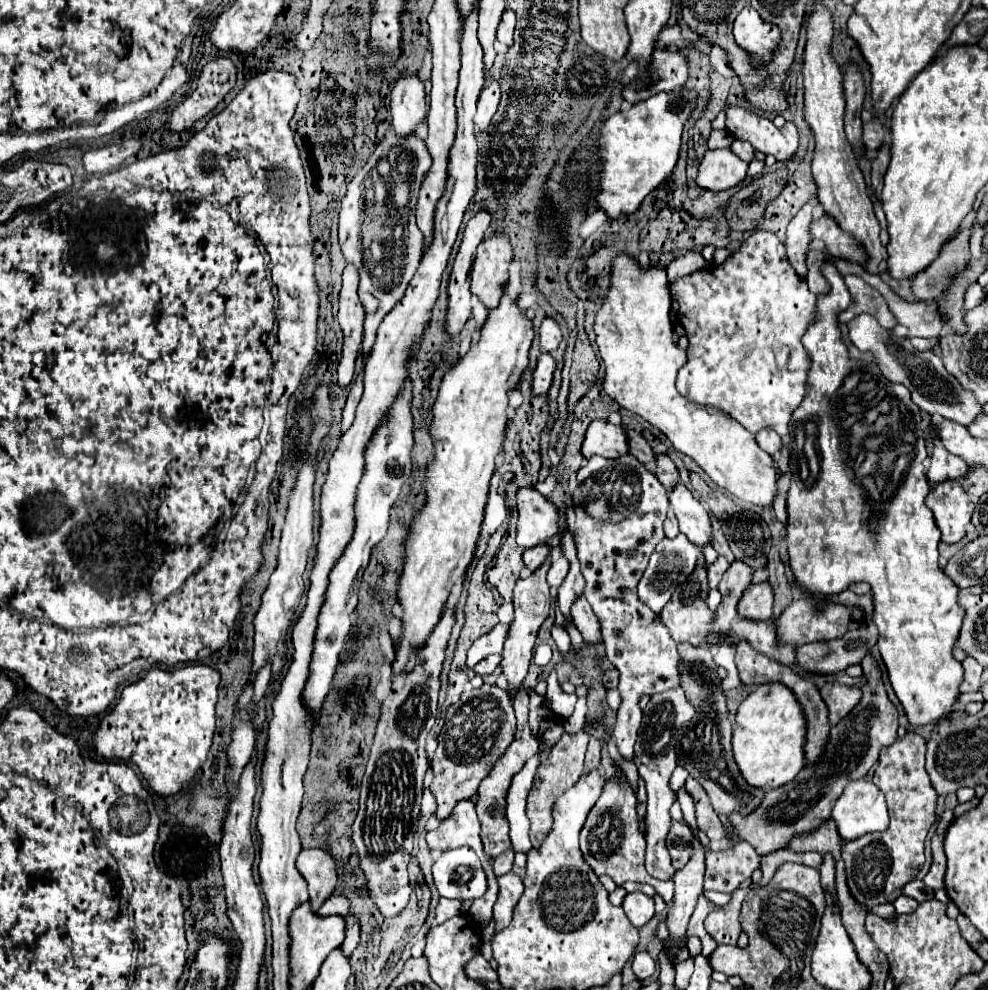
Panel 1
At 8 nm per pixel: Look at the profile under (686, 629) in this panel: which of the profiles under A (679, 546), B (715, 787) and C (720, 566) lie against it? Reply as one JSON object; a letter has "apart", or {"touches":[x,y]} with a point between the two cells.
{"A":{"touches":[681,584]},"B":{"touches":[691,644]},"C":{"touches":[707,578]}}

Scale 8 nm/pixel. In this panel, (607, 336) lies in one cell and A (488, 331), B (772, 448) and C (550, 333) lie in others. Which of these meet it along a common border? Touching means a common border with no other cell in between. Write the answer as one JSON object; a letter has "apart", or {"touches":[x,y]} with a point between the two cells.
{"A":"apart","B":{"touches":[762,448]},"C":"apart"}

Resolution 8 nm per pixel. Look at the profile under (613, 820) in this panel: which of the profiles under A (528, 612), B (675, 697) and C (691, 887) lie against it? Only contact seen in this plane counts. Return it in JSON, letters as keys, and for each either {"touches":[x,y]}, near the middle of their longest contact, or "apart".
{"A":"apart","B":{"touches":[644,864]},"C":{"touches":[673,893]}}

